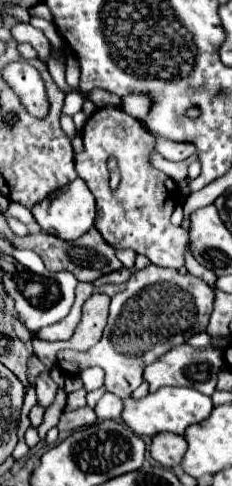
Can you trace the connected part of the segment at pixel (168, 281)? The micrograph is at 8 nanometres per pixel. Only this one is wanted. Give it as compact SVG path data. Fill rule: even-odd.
M156 265L134 271L128 281L118 285L108 283L94 287L92 283L78 283L70 313L80 315L84 301L94 293L106 293L112 299L104 335L86 353L60 353L58 367L64 371L64 375L78 375L88 367L102 367L106 373L106 391L122 399L130 397L132 391L142 383L142 373L150 363L168 353L172 347L186 343L194 333L206 331L214 311L214 289L210 289L210 285L198 277L192 277L190 273L180 275L176 269Z

